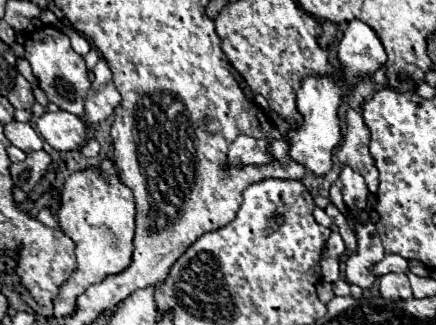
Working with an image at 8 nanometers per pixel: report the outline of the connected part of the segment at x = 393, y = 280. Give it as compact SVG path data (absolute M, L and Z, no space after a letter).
M384 274L380 276L380 294L390 300L410 300L412 288L406 274Z

